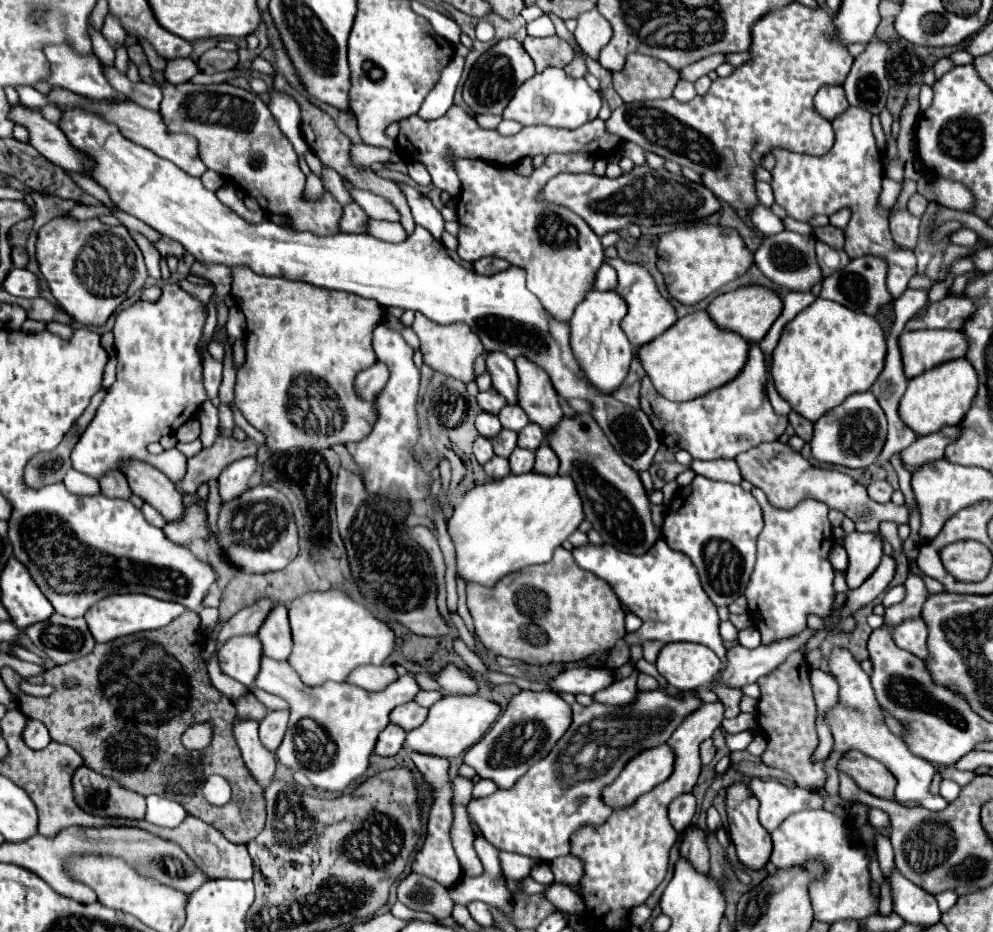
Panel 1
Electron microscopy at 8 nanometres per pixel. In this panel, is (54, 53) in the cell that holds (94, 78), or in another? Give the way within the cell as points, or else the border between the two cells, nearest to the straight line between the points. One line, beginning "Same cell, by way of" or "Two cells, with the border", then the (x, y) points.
Same cell, by way of (94, 73), (62, 59)

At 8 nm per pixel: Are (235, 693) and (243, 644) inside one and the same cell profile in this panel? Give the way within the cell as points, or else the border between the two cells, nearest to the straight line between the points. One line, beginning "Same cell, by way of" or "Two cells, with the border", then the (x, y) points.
Two cells, with the border (217, 652), (218, 661), (224, 674), (236, 679), (236, 681), (250, 689)

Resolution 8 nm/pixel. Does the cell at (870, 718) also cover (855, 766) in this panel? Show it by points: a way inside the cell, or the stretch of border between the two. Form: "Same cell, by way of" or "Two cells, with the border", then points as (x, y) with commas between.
Two cells, with the border (858, 752), (865, 753), (868, 757), (881, 761), (890, 770), (890, 773), (896, 777), (895, 800)

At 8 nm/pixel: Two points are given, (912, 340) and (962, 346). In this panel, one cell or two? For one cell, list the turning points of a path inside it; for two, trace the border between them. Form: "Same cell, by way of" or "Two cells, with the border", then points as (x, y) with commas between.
Same cell, by way of (956, 341)

